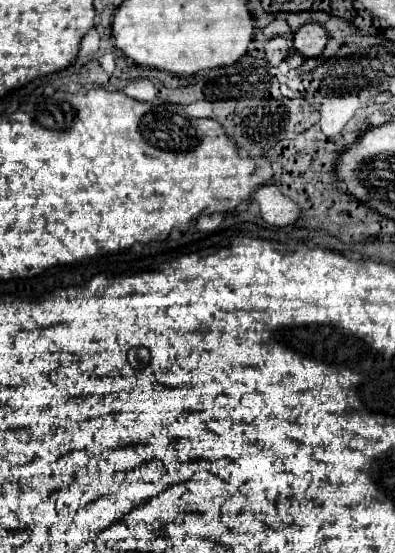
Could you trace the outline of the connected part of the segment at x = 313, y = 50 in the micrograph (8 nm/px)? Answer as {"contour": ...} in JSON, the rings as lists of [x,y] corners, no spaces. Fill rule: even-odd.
{"contour":[[[306,23],[302,25],[296,33],[294,33],[294,49],[304,57],[320,57],[324,47],[326,47],[326,41],[328,41],[328,35],[326,35],[326,29],[318,23]]]}

